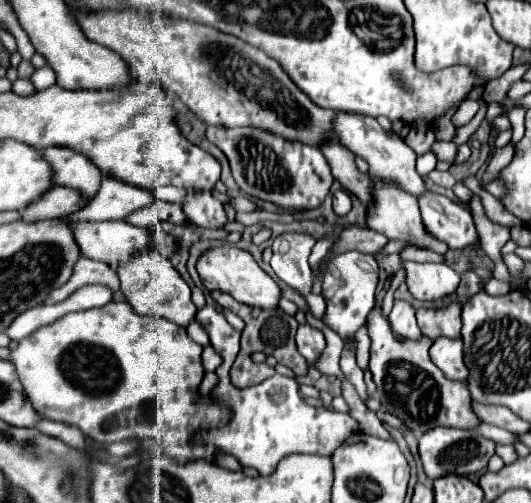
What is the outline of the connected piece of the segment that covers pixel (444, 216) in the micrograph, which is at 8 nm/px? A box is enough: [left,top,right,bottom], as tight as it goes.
[417,192,479,248]

